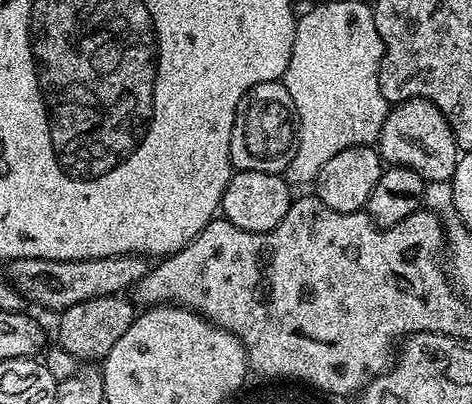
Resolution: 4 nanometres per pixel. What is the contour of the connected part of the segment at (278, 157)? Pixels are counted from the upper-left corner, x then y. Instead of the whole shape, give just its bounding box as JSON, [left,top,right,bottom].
[230,80,298,174]

